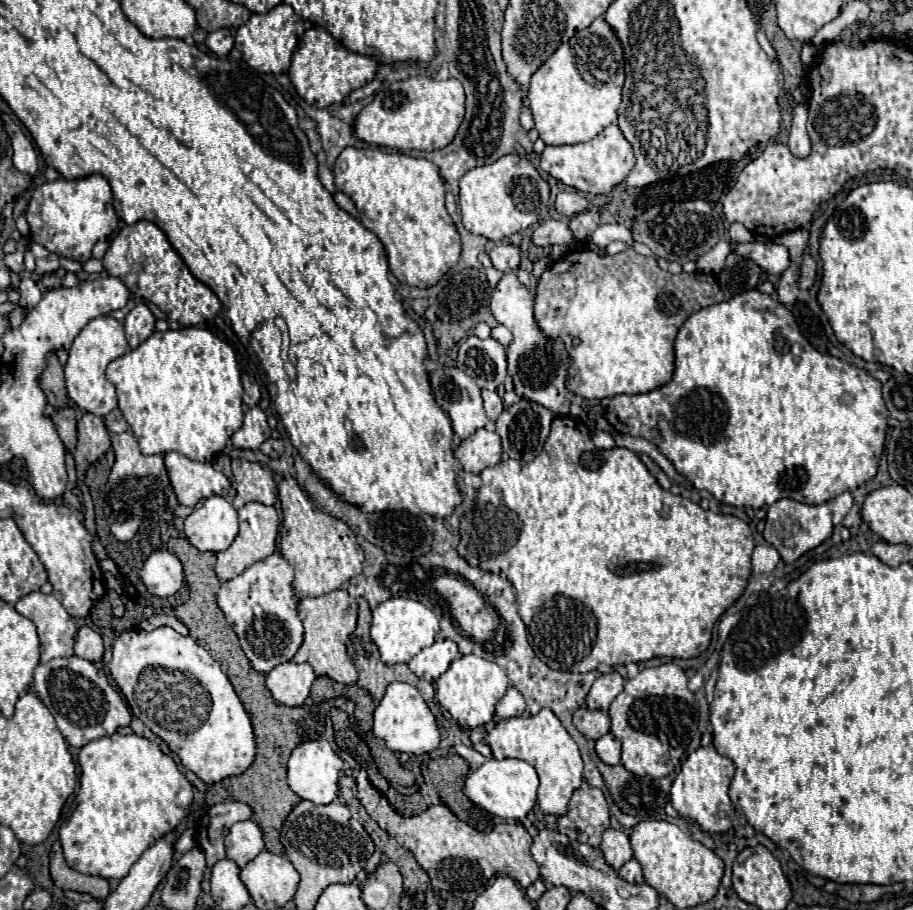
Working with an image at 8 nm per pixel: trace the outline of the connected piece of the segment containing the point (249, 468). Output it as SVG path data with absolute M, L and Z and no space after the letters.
M235 457L231 461L231 467L233 467L235 491L237 491L233 499L235 509L241 509L245 503L251 503L251 501L257 501L263 505L273 505L277 501L273 475L261 463Z

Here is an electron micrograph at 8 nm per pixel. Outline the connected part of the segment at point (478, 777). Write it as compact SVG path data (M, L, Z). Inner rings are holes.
M491 759L491 761L483 763L477 771L467 775L463 791L475 805L485 809L487 813L499 815L503 819L523 819L523 817L527 817L527 813L533 809L533 805L537 801L537 785L539 785L537 771L527 761Z

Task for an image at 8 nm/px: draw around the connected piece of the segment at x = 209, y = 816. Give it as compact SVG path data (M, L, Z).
M227 801L227 803L217 803L213 805L203 817L197 829L197 843L201 845L201 851L207 857L207 867L213 867L217 861L225 859L225 847L223 839L229 833L229 829L239 823L251 819L253 811L245 803L237 801Z

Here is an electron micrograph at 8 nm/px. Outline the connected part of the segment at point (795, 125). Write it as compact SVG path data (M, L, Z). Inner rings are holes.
M797 103L791 109L791 129L789 129L789 149L793 155L797 157L807 157L811 151L811 141L809 135L805 131L805 121L807 121L807 105L805 103Z

